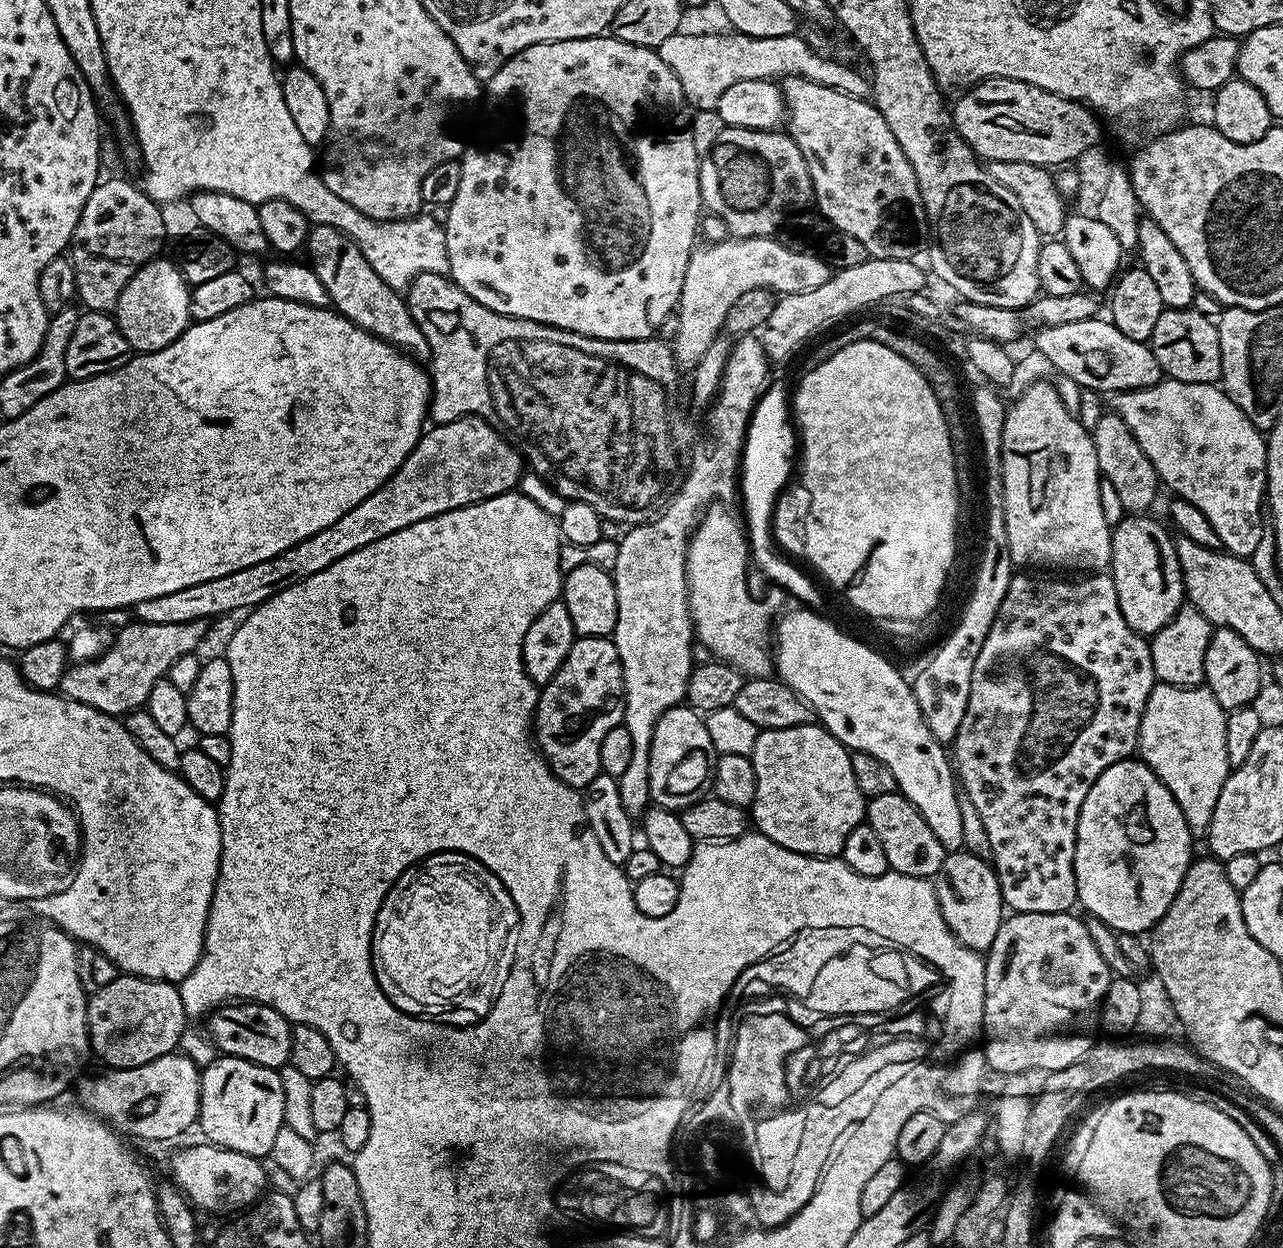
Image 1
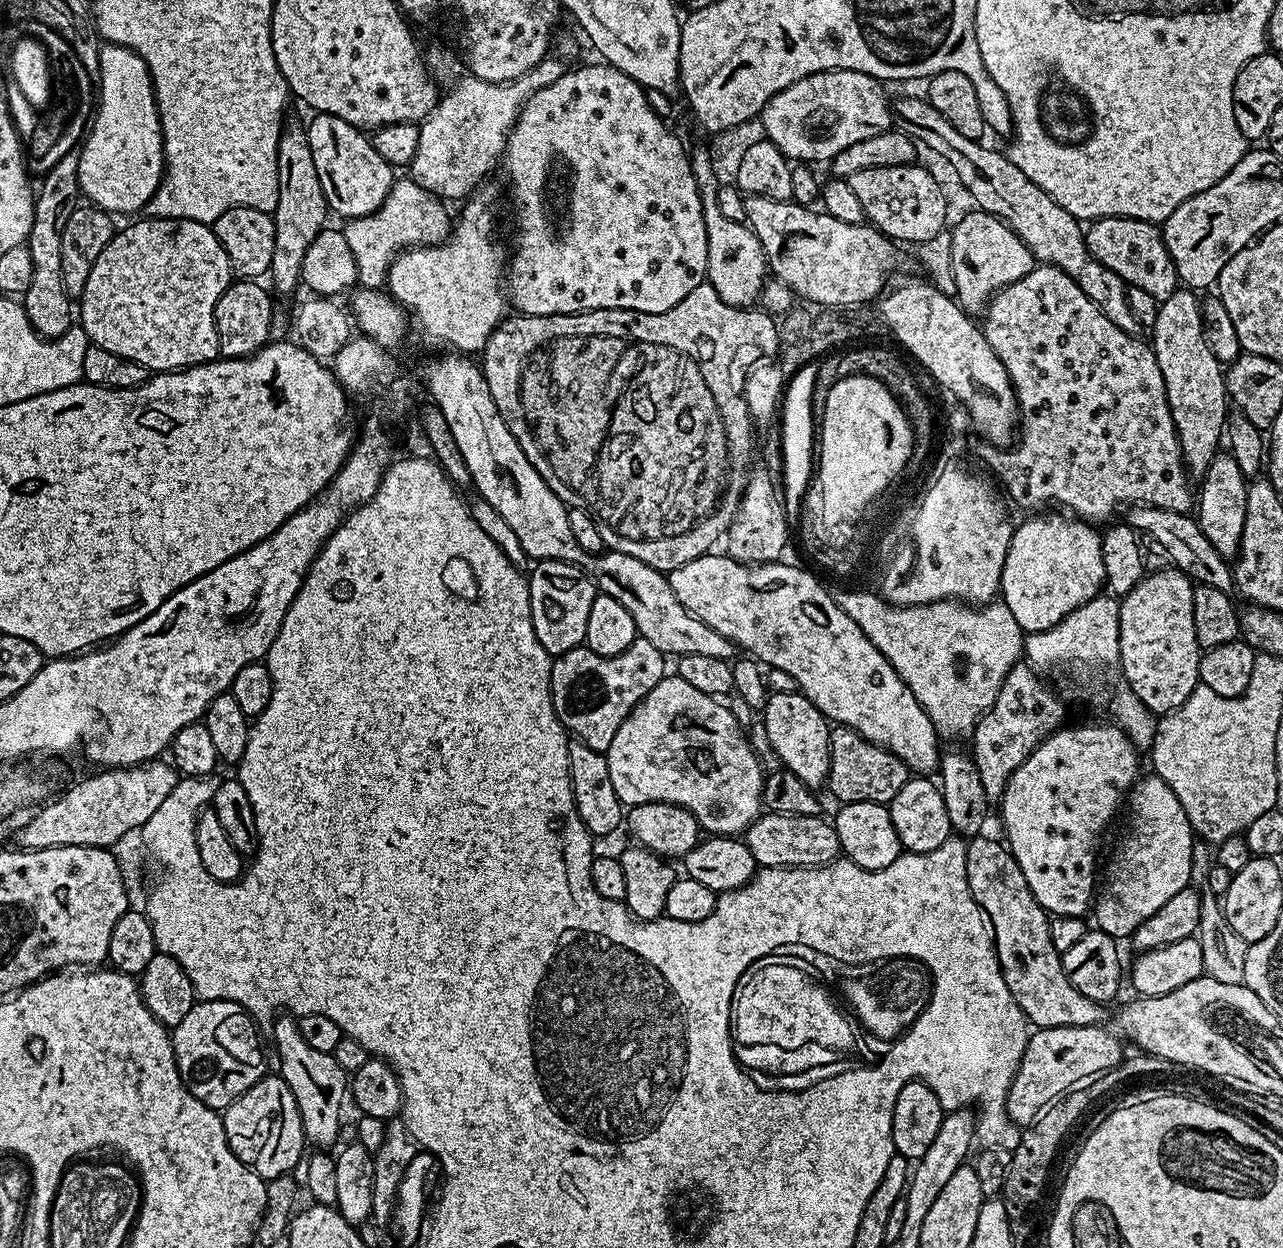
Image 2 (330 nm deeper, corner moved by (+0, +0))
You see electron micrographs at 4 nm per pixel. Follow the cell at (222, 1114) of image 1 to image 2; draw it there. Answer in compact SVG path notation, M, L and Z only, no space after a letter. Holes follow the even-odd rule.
M265 1074L250 1090L246 1090L229 1108L223 1109L222 1119L226 1142L232 1153L266 1182L289 1175L305 1155L306 1141L298 1102L290 1094L290 1086L279 1074Z

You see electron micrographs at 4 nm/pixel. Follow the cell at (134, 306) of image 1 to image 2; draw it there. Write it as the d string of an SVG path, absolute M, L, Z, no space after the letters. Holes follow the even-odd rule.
M143 218L136 220L129 228L124 228L113 235L112 240L98 254L98 262L94 262L94 270L90 270L90 278L86 278L86 290L78 298L78 324L88 335L91 343L102 346L102 350L110 350L110 354L118 354L122 358L130 358L130 362L138 362L148 369L149 373L179 372L182 368L192 368L195 364L208 364L220 356L220 343L214 310L218 306L218 298L233 283L234 273L226 258L226 250L222 250L222 242L212 233L211 227L193 220L154 220Z

